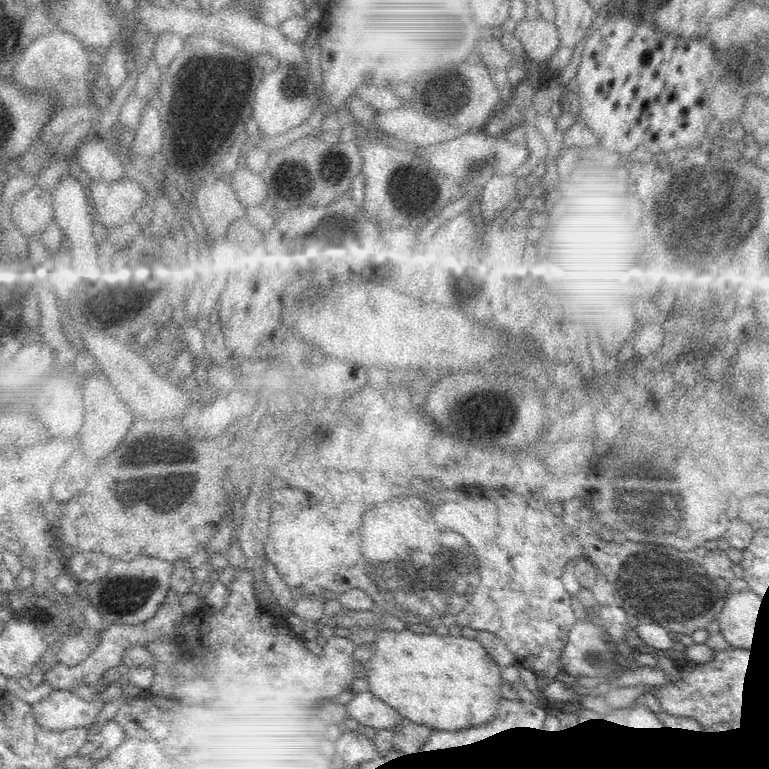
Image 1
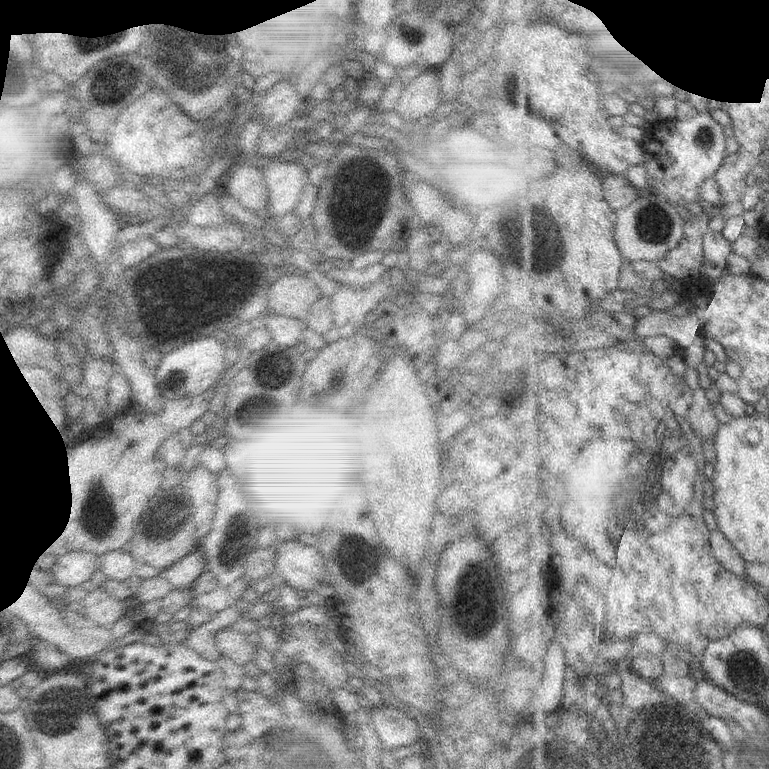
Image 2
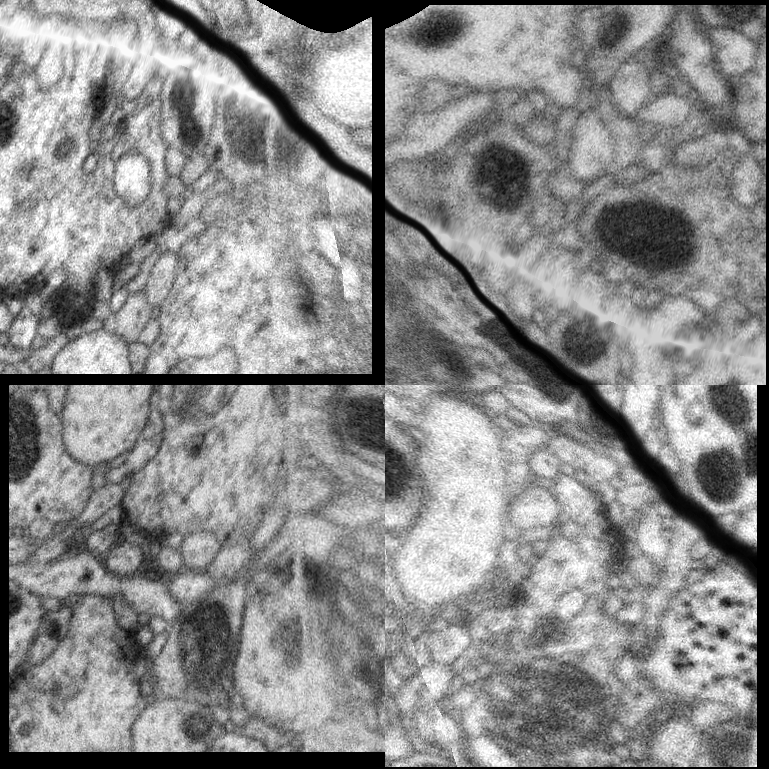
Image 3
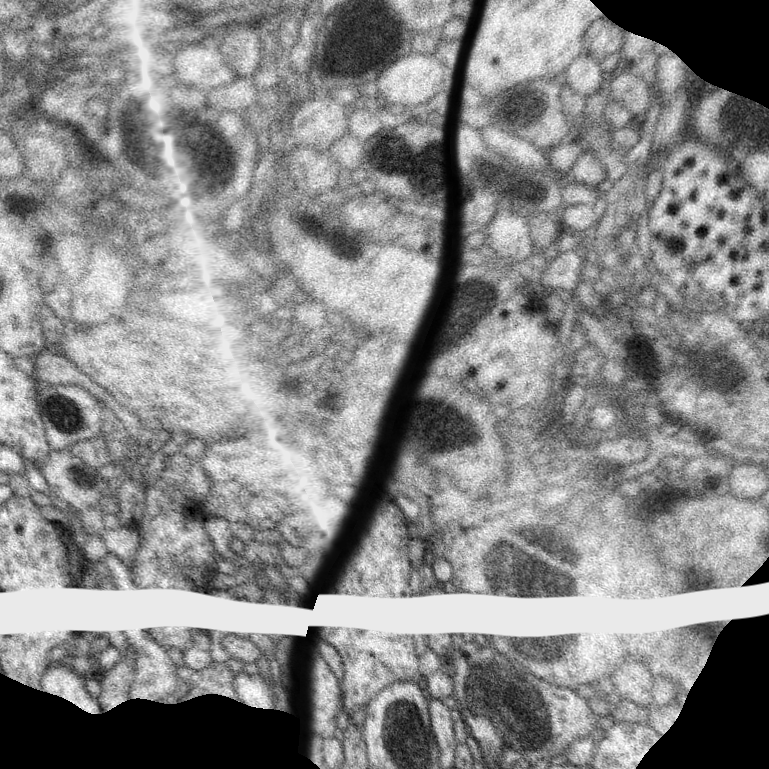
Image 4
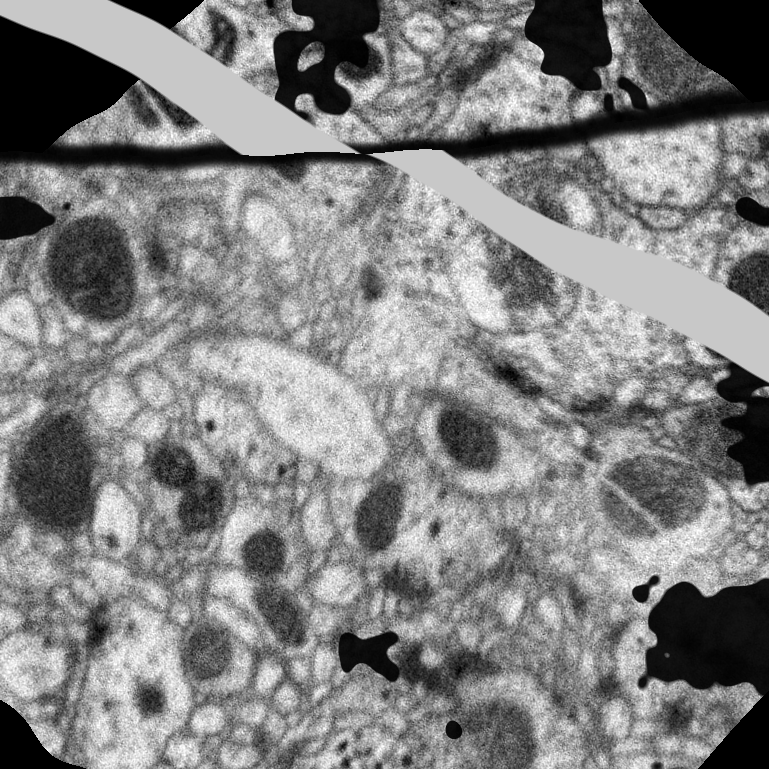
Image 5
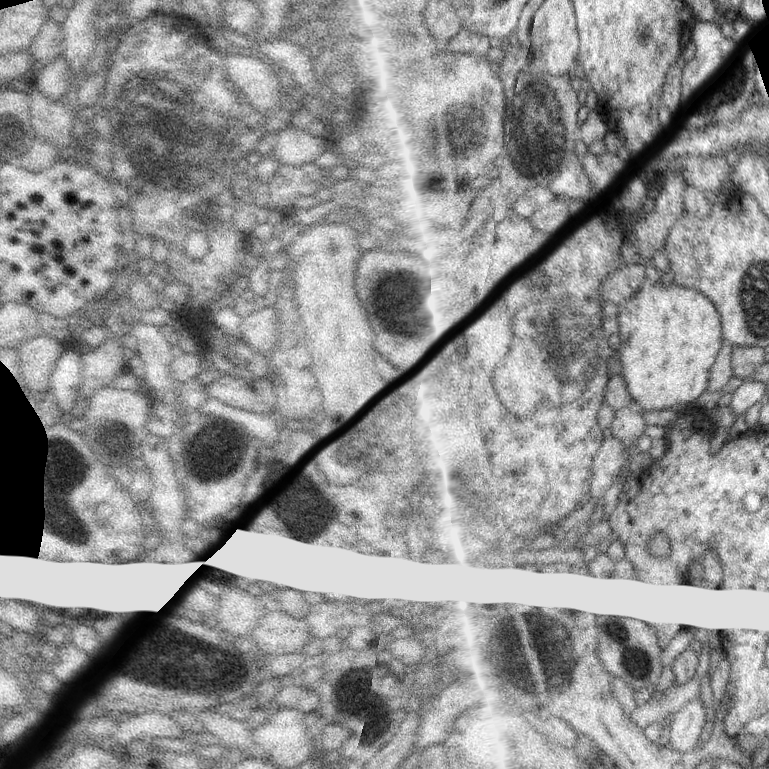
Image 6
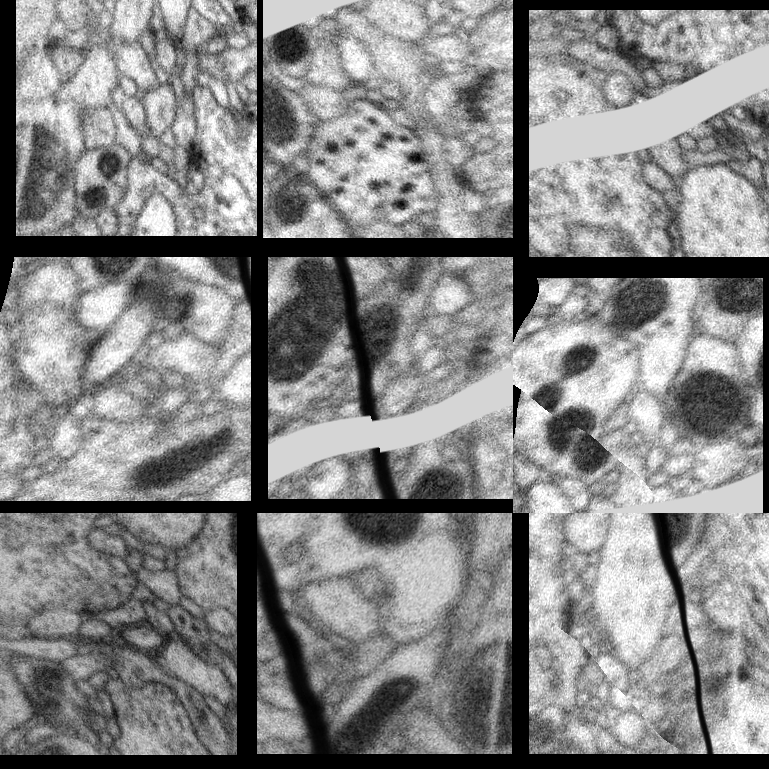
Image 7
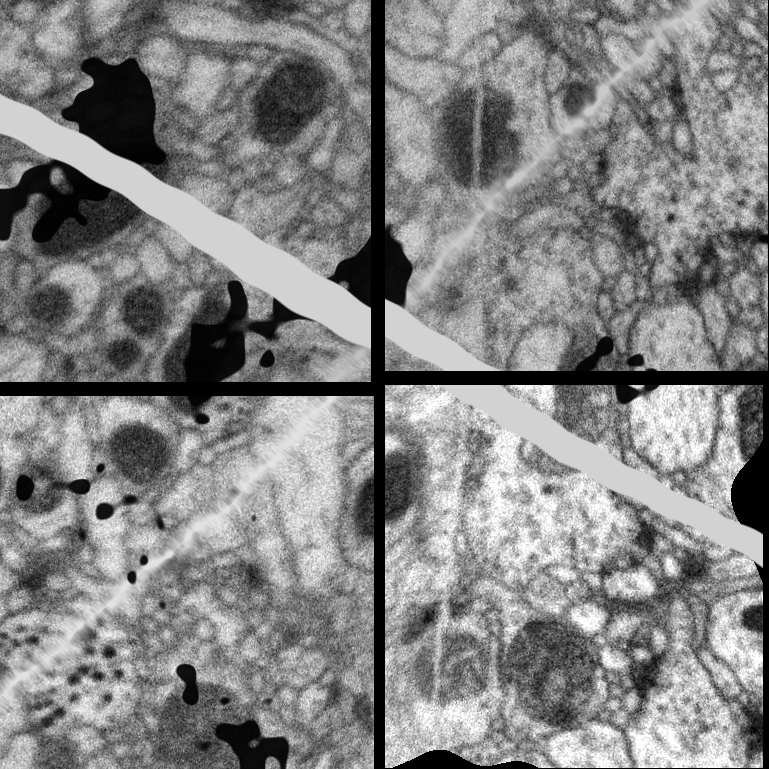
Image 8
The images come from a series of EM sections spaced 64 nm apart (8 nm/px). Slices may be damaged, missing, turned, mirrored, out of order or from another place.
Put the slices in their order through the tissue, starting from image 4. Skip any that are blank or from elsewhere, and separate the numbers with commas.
4, 5, 2, 1, 8, 6, 3, 7

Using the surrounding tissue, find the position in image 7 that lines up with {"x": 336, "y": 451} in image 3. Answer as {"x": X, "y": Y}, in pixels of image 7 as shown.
{"x": 701, "y": 560}

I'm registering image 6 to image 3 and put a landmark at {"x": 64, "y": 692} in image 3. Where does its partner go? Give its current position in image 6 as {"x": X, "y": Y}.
{"x": 641, "y": 51}

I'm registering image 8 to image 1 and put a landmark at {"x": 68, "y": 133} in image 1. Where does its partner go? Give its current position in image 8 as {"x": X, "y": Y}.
{"x": 138, "y": 33}

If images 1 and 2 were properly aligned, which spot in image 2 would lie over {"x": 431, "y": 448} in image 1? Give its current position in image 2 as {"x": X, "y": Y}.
{"x": 510, "y": 530}

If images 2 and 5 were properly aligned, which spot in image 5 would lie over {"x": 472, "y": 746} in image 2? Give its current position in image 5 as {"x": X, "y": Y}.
{"x": 563, "y": 533}

